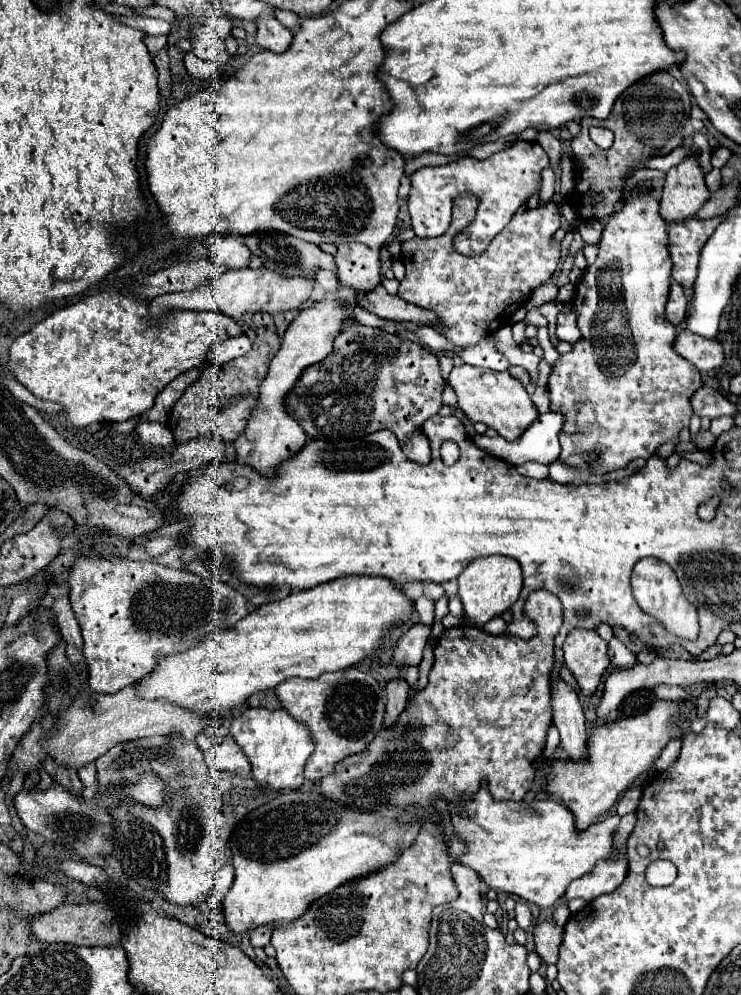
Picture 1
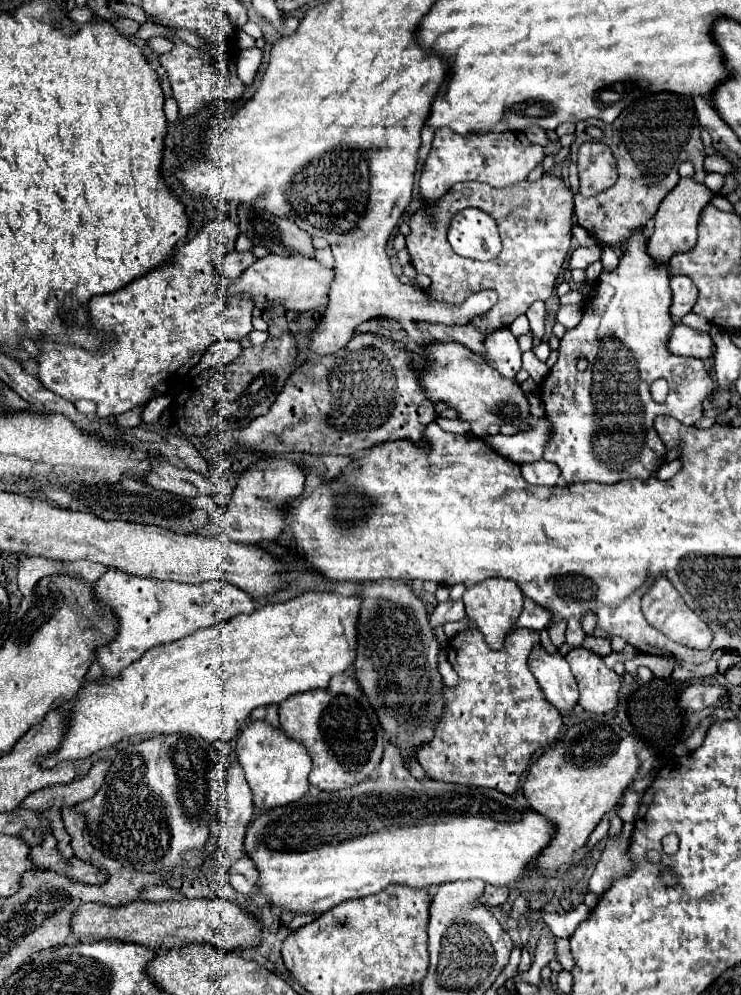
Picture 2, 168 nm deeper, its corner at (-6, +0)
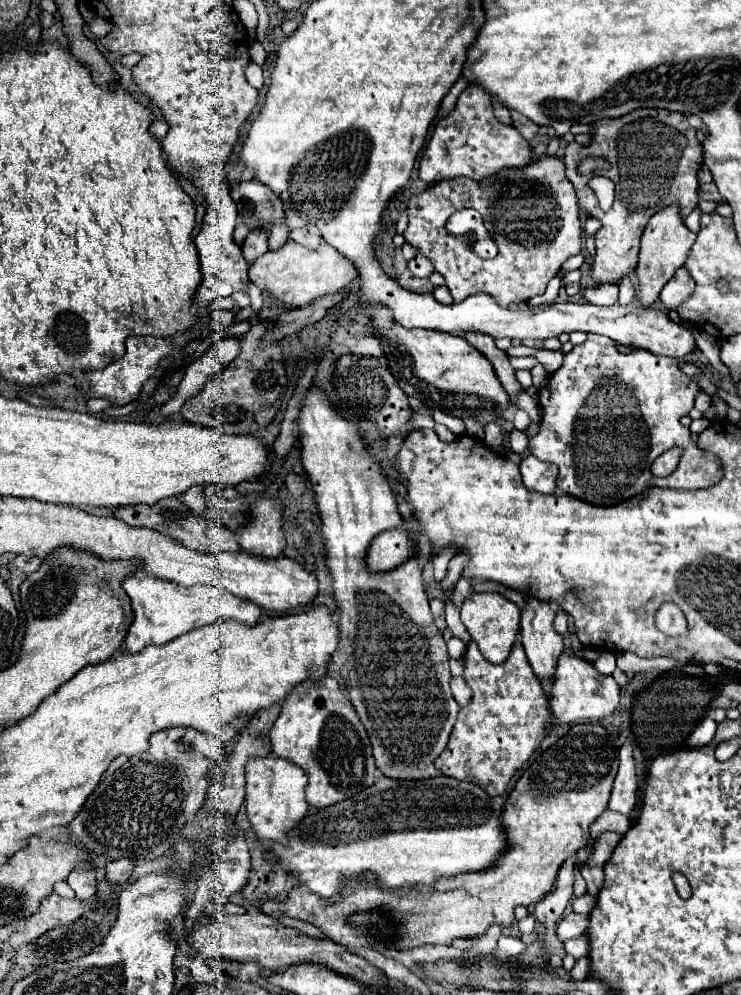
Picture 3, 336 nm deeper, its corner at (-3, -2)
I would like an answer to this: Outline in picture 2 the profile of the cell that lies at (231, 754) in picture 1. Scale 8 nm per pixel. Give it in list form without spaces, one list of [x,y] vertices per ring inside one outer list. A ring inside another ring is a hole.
[[[239,761],[231,763],[229,779],[225,781],[225,785],[229,793],[229,799],[227,799],[229,813],[227,813],[225,825],[221,825],[221,839],[223,839],[225,855],[217,855],[215,859],[215,867],[221,873],[227,873],[231,869],[231,863],[237,861],[241,855],[245,855],[243,837],[255,809],[253,795],[251,795],[249,783],[245,779],[245,771]]]

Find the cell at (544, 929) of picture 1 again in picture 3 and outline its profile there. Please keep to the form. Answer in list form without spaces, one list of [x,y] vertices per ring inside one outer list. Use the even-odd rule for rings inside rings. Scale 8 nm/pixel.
[[[580,935],[580,937],[576,937],[576,939],[566,941],[564,947],[566,947],[566,953],[574,955],[576,959],[580,959],[580,957],[584,957],[584,955],[590,953],[590,951],[588,951],[590,945],[588,945],[588,937],[586,937],[586,935]]]

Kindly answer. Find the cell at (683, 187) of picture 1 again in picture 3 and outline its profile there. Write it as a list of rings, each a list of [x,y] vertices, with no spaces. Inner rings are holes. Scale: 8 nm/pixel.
[[[670,205],[666,211],[660,211],[658,215],[654,215],[642,235],[642,243],[640,243],[640,259],[638,259],[638,267],[636,267],[636,275],[638,275],[638,291],[636,291],[636,299],[642,307],[650,307],[658,301],[660,291],[664,287],[666,281],[672,279],[672,275],[676,273],[678,267],[684,265],[692,243],[696,241],[696,233],[692,233],[678,211],[678,205]]]

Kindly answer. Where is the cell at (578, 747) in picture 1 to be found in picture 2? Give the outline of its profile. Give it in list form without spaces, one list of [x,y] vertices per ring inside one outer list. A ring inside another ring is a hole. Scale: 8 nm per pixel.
[[[539,645],[529,655],[529,669],[543,689],[547,701],[561,715],[569,715],[577,705],[579,687],[565,657],[561,653],[551,655]]]

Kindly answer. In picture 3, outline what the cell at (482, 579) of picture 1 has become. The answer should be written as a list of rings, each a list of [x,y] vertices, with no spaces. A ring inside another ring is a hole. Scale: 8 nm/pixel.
[[[474,593],[462,603],[462,623],[476,641],[486,661],[500,665],[508,659],[510,649],[520,631],[520,609],[500,593]]]

